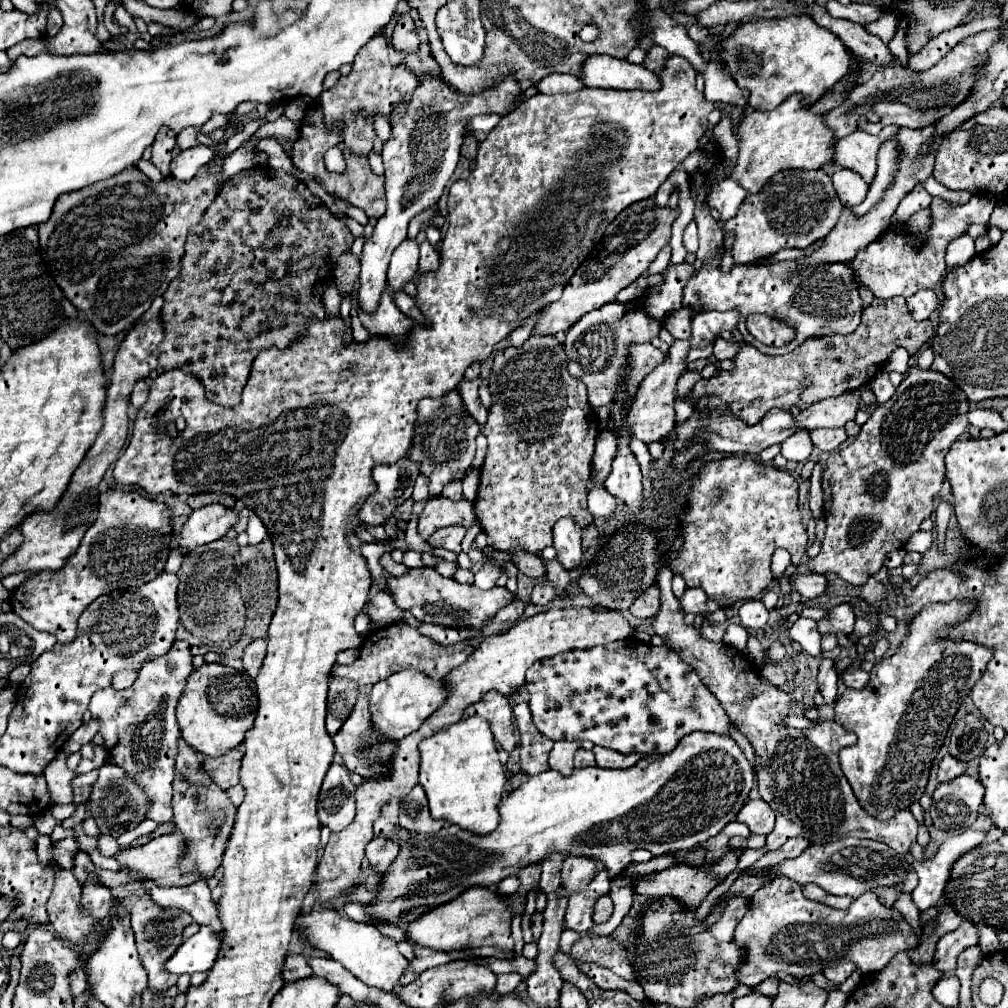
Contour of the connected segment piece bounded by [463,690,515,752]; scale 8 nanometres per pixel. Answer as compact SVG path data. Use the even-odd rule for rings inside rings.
M487 692L479 702L471 704L463 716L481 716L489 722L495 742L501 744L503 750L511 752L515 748L515 736L511 732L511 706L505 696L499 692Z

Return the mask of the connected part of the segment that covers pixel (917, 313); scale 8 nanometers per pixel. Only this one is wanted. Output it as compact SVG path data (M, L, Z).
M929 288L915 292L913 296L907 298L907 308L915 320L929 318L937 310L937 306L939 306L939 298L935 290L929 290Z

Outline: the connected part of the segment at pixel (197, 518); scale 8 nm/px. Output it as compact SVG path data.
M211 504L205 508L193 510L193 514L185 520L181 532L175 534L177 550L183 554L189 554L197 546L203 546L221 538L235 522L237 522L237 512L221 504Z

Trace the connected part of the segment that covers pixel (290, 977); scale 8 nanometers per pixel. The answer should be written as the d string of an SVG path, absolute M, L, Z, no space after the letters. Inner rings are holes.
M289 954L285 960L285 968L283 968L283 980L295 982L295 980L301 980L307 976L311 976L311 968L309 968L307 960L301 954Z

